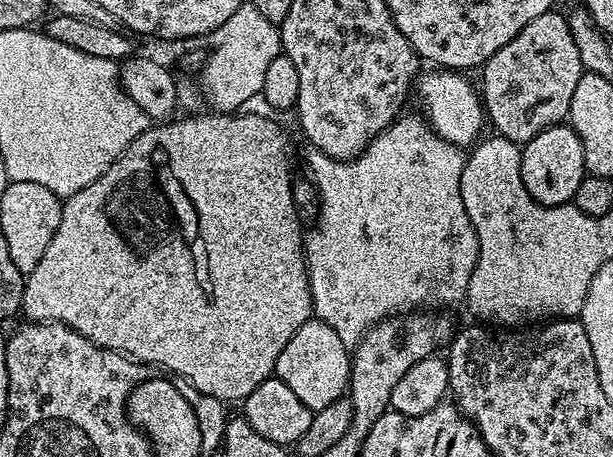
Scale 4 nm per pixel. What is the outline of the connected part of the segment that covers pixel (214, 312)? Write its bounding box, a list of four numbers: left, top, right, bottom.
[22,112,313,404]

